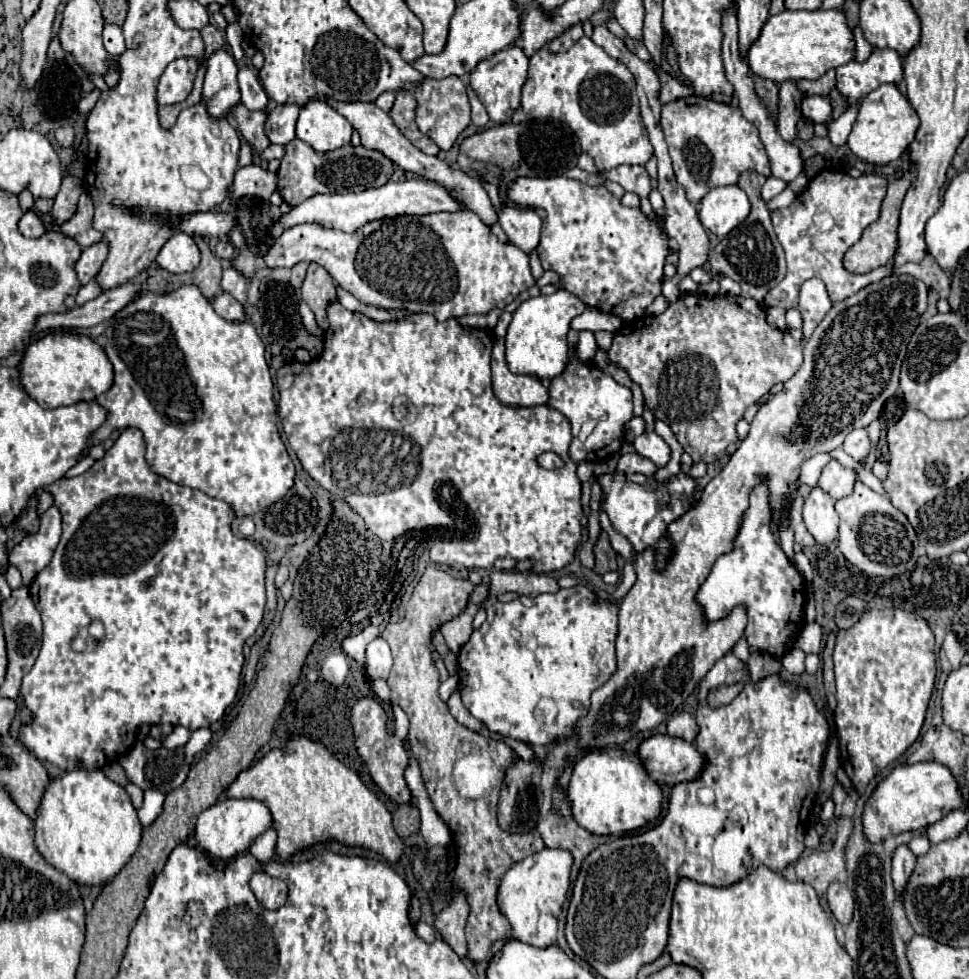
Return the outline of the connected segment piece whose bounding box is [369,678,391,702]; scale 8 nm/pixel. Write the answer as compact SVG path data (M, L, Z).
M377 678L377 680L369 680L369 682L371 682L371 686L373 686L375 694L377 694L381 700L385 700L385 702L389 702L389 700L391 700L391 690L389 690L389 686L387 686L387 682L385 682L385 680Z

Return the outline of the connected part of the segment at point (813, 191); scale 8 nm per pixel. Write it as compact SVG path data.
M823 170L809 182L809 186L795 198L791 206L775 210L771 214L771 220L775 234L785 250L787 274L775 288L767 292L763 302L767 306L795 308L801 284L813 276L825 282L829 298L833 302L845 300L847 296L865 288L869 282L879 282L885 276L901 276L901 274L909 274L925 282L929 290L941 292L943 288L949 288L949 278L945 270L937 264L937 260L931 254L925 254L921 262L907 262L899 268L887 264L867 274L853 274L843 266L843 256L849 250L849 246L853 246L861 238L863 230L879 218L885 192L887 192L887 178L883 176L851 178L843 172Z

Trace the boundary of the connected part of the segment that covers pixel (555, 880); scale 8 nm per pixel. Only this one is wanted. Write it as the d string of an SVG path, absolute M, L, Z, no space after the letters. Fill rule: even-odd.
M545 848L509 868L509 872L501 880L497 904L501 914L511 924L511 938L537 948L547 948L555 944L557 922L567 900L571 864L573 858L569 852Z

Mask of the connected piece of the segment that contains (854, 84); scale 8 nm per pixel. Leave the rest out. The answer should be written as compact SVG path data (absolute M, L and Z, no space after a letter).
M873 48L869 60L849 62L837 68L837 90L847 100L847 106L861 104L863 98L881 84L899 86L903 80L899 52Z

